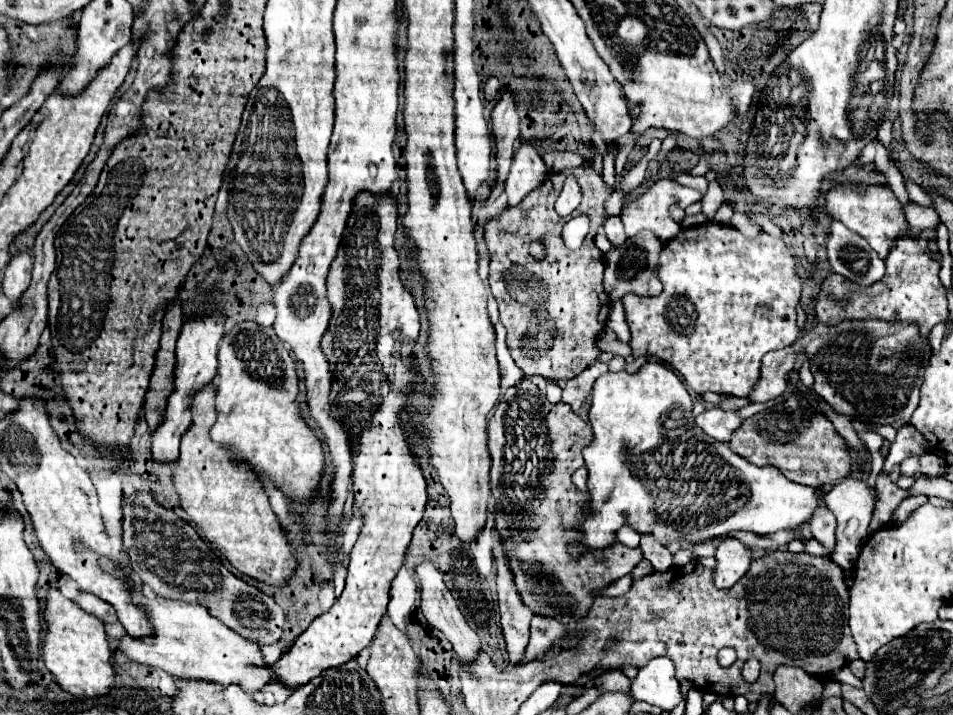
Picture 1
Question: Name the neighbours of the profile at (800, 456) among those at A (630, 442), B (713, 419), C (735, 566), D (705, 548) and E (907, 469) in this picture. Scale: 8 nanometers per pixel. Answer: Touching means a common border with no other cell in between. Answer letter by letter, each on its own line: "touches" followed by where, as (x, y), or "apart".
A: touches (768, 465)
B: touches (735, 430)
C: apart
D: apart
E: apart

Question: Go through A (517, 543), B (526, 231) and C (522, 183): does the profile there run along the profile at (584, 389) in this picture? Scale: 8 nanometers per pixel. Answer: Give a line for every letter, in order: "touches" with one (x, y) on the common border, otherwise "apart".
A: touches (570, 408)
B: touches (585, 368)
C: apart

